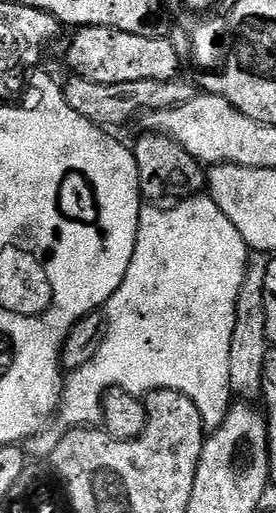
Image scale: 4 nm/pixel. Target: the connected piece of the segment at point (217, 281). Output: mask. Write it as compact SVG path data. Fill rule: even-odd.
M210 196L187 197L166 208L159 207L154 203L147 204L138 220L138 234L136 235L136 247L132 251L132 263L128 263L128 271L124 275L120 287L116 287L116 291L104 306L104 340L100 343L98 355L88 363L84 363L84 367L73 370L65 378L62 386L62 400L56 414L56 423L47 425L42 432L24 442L24 452L27 458L48 459L56 451L56 443L60 443L60 439L64 439L64 435L69 430L101 426L102 396L109 389L122 389L126 393L135 395L149 395L161 389L171 389L177 393L183 393L188 399L192 399L192 403L196 403L202 416L202 424L206 426L207 430L218 429L220 423L224 423L232 404L230 380L228 379L228 350L232 347L232 327L236 327L236 299L240 295L240 287L244 283L244 275L246 274L246 265L250 262L251 256L251 250L246 248L240 231L236 231L236 227L232 227L228 215L224 215L224 211L220 211L220 207L216 207L216 203Z

